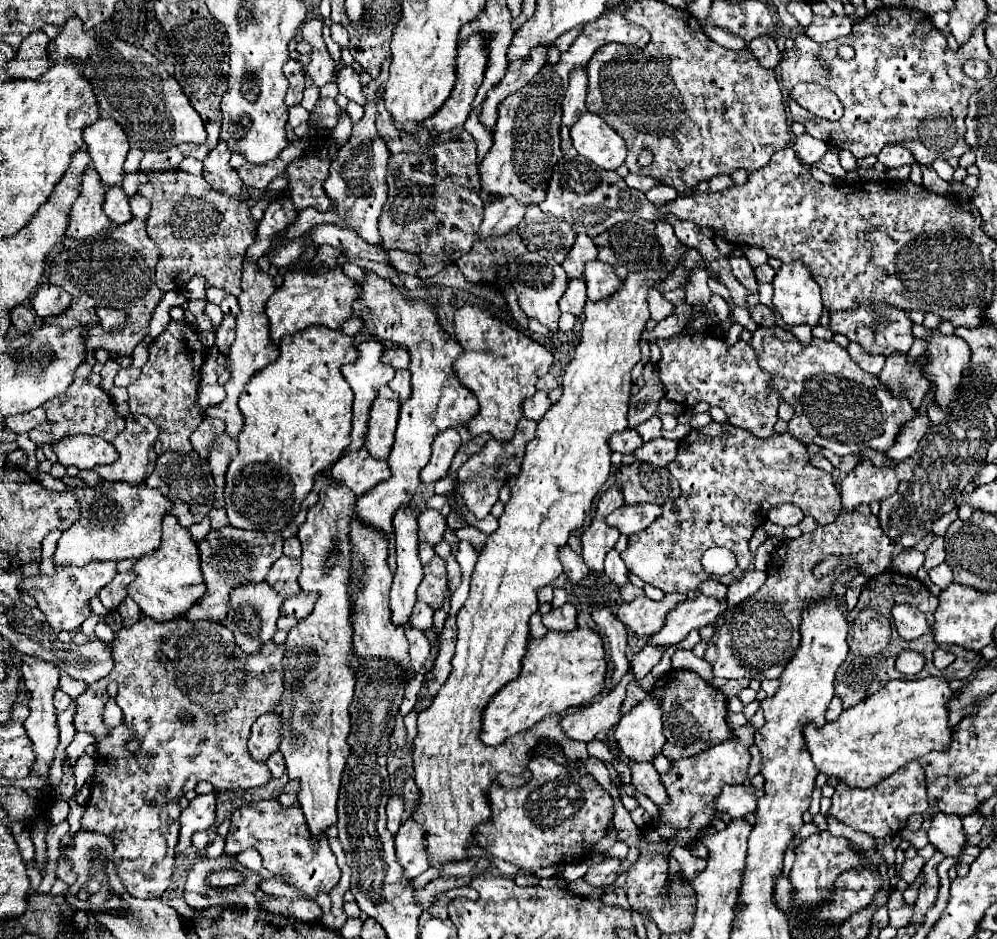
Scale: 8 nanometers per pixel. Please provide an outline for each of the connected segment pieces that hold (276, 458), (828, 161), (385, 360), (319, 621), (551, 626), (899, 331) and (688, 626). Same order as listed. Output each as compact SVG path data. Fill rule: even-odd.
M309 326L303 332L283 336L279 352L279 358L269 364L269 368L261 368L261 372L245 384L239 398L245 426L239 434L239 454L231 460L227 470L225 510L231 526L243 530L283 530L299 512L303 498L311 492L315 474L337 462L351 442L353 392L339 368L357 360L355 336L347 336L341 330L329 330L325 326Z
M827 152L817 164L815 164L819 170L823 170L823 172L827 172L827 174L831 174L833 178L845 178L845 170L841 168L841 164L839 164L839 158L837 158L837 152Z
M387 348L385 356L381 356L381 364L391 364L397 370L407 369L409 366L409 352L405 348Z
M333 486L329 490L321 490L319 502L309 508L307 522L297 532L303 546L299 586L305 592L317 592L319 600L309 618L289 630L285 642L285 692L281 696L283 738L279 752L285 758L289 778L299 778L301 782L299 804L313 840L319 840L329 826L337 824L339 782L349 756L347 736L351 730L351 716L347 708L353 700L355 676L347 668L347 658L357 656L351 650L353 628L349 622L351 614L347 596L351 566L351 554L347 548L351 548L351 540L347 534L355 500L357 496L347 488ZM333 550L339 550L337 564L331 572L325 572L325 564L333 556Z
M565 604L563 608L551 610L543 616L543 624L547 630L575 630L577 628L577 610L573 604Z
M865 302L865 304L859 304L857 308L851 308L849 312L829 312L829 316L831 316L829 328L833 332L845 334L851 342L861 344L861 348L869 354L881 354L881 356L889 356L893 352L905 354L913 344L911 318L903 310L893 308L891 304Z
M695 596L693 600L685 600L681 604L677 604L677 608L673 608L667 616L665 626L651 636L651 644L665 644L665 646L673 646L677 642L681 642L691 630L699 630L703 626L715 624L715 618L719 614L723 614L727 610L727 602L725 600L717 600L711 596Z

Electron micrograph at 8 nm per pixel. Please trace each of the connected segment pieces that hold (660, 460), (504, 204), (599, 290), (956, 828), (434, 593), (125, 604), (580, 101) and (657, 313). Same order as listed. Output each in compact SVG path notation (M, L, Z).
M655 438L645 442L635 450L637 460L665 468L677 454L677 442L675 440L665 440L665 438Z
M507 196L495 204L487 204L485 216L479 228L479 240L485 240L489 236L505 236L521 222L525 210L527 206L517 204L513 196Z
M593 260L585 264L585 282L587 282L587 298L601 300L615 294L621 288L621 280L615 276L613 266Z
M935 814L931 820L931 830L929 830L929 842L943 854L943 856L953 856L959 858L961 850L967 842L967 834L961 828L961 818L959 816L945 816L945 814Z
M437 554L431 558L429 564L423 566L425 578L417 590L417 600L429 604L433 610L439 610L447 598L449 590L449 578L445 570L445 560L441 560Z
M129 596L120 604L117 611L123 618L123 626L126 628L133 626L139 620L141 614L140 608Z
M575 68L569 78L569 88L563 98L563 124L571 126L579 120L581 114L587 112L585 108L585 94L587 94L587 68Z
M653 288L653 290L649 292L649 298L647 298L647 300L649 300L651 318L653 318L655 322L659 322L659 320L663 320L663 318L667 318L667 316L671 316L671 314L675 314L675 306L673 306L671 302L667 302L657 288Z

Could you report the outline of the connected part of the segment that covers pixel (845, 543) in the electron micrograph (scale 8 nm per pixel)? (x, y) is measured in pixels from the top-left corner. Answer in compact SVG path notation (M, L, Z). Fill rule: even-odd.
M861 504L857 512L841 510L837 520L829 526L817 526L815 532L801 534L795 540L783 540L775 550L775 556L769 566L767 584L755 592L745 604L737 604L737 608L729 608L725 612L725 622L717 626L715 636L709 640L703 660L707 660L713 668L713 676L719 678L755 678L755 680L773 680L779 678L787 660L793 656L801 642L799 624L801 612L811 600L821 600L829 596L835 578L841 574L841 568L835 568L823 580L813 576L813 568L827 556L839 554L855 558L856 564L867 577L877 576L889 568L893 542L881 532L877 516L871 514L867 504ZM857 550L863 554L873 555L873 559L860 560Z

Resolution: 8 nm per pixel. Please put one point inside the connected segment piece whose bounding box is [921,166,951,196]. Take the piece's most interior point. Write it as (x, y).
(931, 181)

